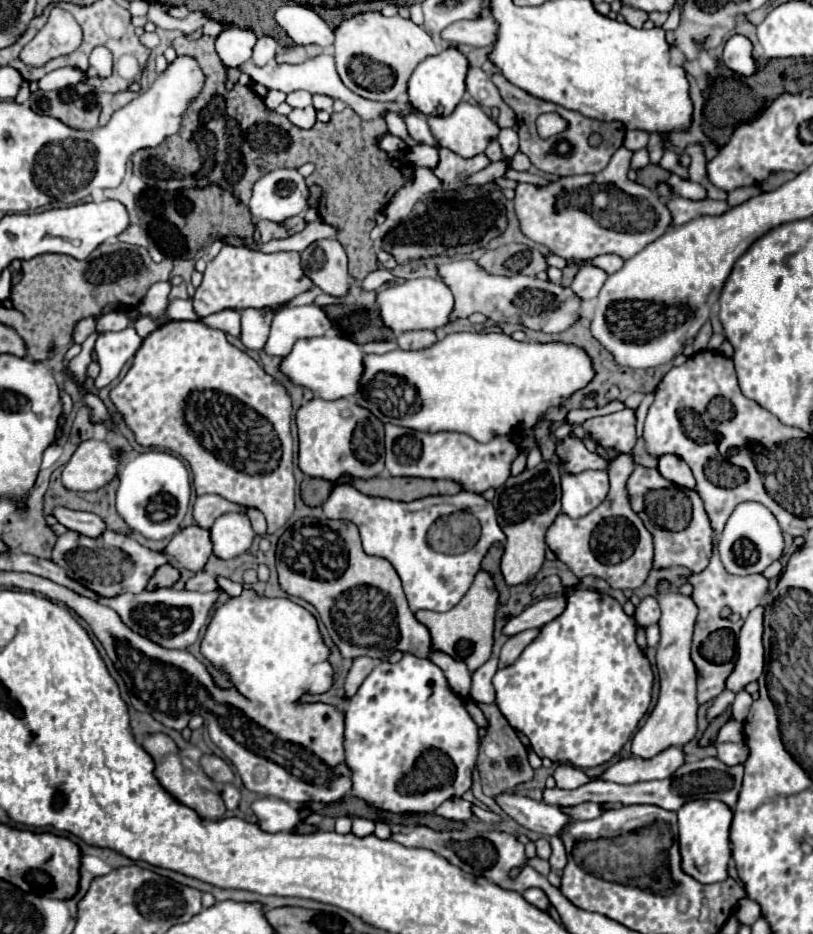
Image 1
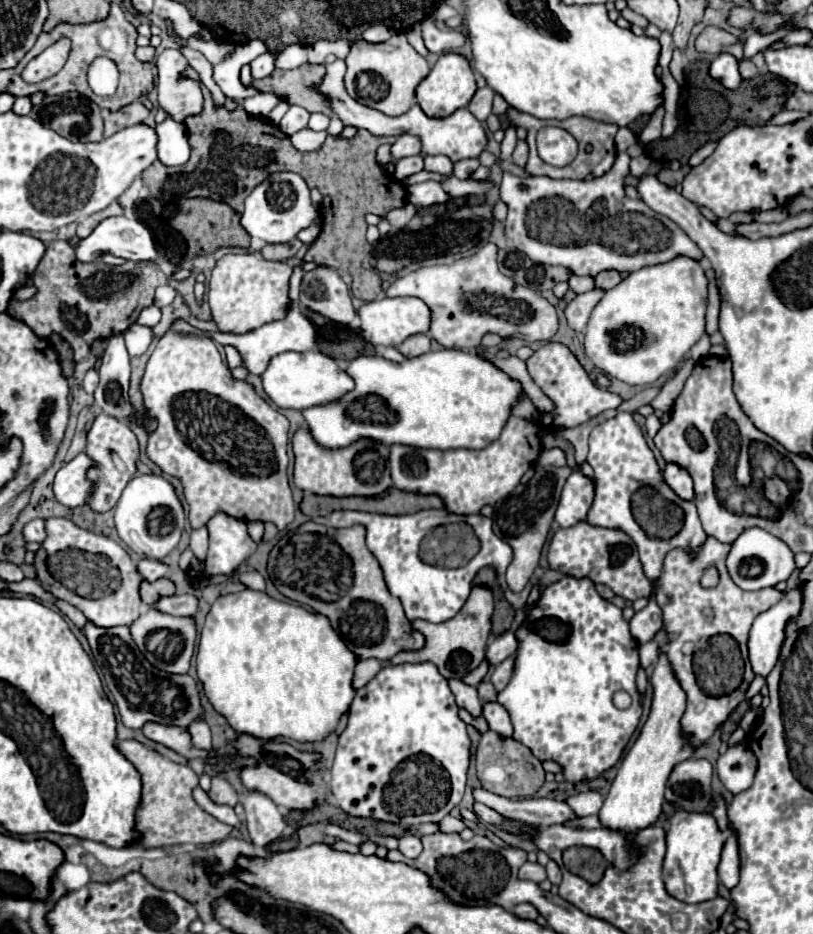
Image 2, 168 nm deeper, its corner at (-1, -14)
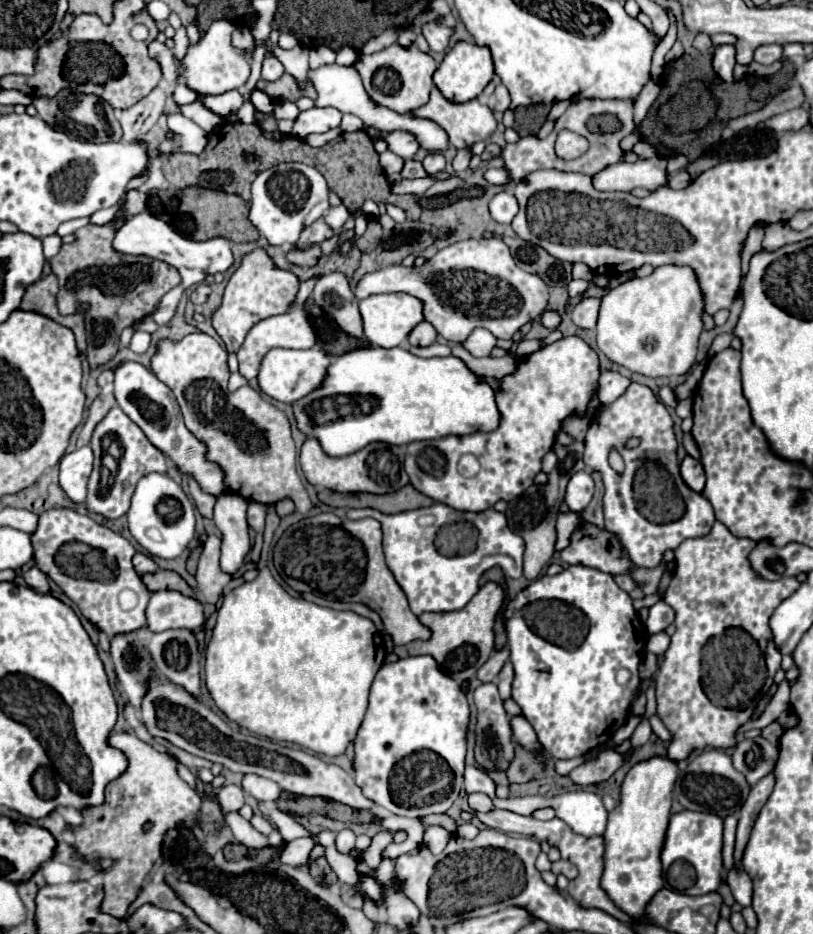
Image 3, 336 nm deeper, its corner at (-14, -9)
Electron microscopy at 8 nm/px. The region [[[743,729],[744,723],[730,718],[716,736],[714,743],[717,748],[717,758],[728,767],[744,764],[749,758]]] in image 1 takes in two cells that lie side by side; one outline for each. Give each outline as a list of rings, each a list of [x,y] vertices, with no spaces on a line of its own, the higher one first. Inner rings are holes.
[[[730,718],[728,722],[725,723],[720,728],[720,731],[718,732],[718,735],[715,739],[715,744],[721,743],[721,742],[744,742],[745,741],[745,734],[744,732],[744,723],[735,721],[733,718]]]
[[[721,742],[715,744],[717,758],[728,767],[744,764],[749,758],[749,750],[746,742],[732,743]]]

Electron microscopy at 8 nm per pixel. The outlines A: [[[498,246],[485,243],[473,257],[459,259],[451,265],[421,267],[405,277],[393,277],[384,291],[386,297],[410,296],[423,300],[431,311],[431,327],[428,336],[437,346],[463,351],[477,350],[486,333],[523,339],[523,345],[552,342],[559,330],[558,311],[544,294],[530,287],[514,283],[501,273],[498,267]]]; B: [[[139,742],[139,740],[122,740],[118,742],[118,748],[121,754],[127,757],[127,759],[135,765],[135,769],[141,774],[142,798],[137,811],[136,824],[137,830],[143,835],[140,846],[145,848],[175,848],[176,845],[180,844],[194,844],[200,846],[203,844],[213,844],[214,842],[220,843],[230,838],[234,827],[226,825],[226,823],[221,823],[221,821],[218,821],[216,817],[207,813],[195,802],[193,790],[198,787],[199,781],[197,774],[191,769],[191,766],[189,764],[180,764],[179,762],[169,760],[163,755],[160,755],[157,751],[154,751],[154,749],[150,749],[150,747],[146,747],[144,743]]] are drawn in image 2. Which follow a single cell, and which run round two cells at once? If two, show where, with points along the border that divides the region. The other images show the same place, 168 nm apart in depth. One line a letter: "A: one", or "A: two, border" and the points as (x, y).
A: one
B: one

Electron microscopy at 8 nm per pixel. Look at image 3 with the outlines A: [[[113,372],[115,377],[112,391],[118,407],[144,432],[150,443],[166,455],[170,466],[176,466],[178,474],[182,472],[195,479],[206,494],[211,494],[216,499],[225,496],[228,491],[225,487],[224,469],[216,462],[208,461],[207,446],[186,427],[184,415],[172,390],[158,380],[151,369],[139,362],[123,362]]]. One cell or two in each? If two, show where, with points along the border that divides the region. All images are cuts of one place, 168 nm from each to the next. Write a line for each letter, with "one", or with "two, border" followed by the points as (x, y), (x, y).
A: one

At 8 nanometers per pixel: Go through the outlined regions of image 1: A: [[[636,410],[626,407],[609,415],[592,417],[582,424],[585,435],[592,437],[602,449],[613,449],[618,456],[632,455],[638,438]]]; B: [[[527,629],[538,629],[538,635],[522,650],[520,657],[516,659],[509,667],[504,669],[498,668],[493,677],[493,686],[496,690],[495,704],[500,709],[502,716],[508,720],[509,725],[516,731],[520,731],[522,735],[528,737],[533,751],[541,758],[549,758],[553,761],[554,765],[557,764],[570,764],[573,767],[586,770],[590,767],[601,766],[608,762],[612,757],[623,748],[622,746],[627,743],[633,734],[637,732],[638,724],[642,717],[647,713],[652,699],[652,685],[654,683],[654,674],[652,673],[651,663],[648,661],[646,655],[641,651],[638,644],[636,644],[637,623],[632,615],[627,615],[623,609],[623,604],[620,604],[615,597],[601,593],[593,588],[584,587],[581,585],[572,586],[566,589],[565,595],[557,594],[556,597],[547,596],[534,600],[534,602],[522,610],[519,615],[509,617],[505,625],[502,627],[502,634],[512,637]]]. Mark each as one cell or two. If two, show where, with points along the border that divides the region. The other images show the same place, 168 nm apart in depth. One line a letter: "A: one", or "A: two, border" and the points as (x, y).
A: one
B: two, border (564, 595), (565, 605), (562, 610), (539, 630)

